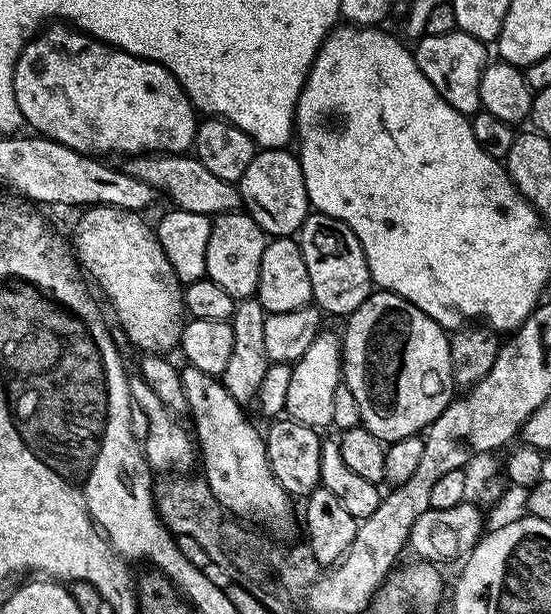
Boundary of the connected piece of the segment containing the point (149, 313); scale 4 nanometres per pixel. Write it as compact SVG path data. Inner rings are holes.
M93 205L82 210L83 213L79 217L79 222L75 225L75 241L73 240L73 252L81 266L82 272L86 274L92 282L100 285L103 296L107 298L109 303L113 305L117 311L117 319L120 321L121 327L124 328L125 334L135 345L136 350L142 351L144 354L170 354L170 349L178 350L183 340L183 327L185 324L185 310L183 308L183 290L184 282L177 279L177 275L173 271L173 267L169 264L169 259L165 259L165 251L159 242L158 232L154 228L151 229L143 222L144 214L134 209L118 209L112 205Z

